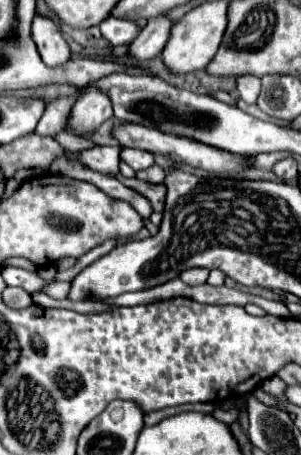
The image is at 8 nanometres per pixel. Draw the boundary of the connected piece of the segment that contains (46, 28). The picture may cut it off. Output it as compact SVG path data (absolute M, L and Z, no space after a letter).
M36 16L32 24L32 40L36 42L40 58L46 66L56 68L70 60L70 48L52 20Z

